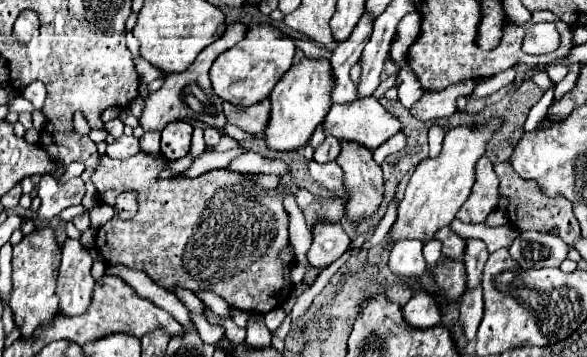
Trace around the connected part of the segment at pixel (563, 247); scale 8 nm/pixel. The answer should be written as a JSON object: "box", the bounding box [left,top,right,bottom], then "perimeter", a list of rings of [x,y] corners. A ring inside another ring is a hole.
{"box":[509,232,569,268],"perimeter":[[[521,232],[513,240],[509,252],[521,268],[559,268],[559,264],[567,258],[569,246],[553,234]]]}

